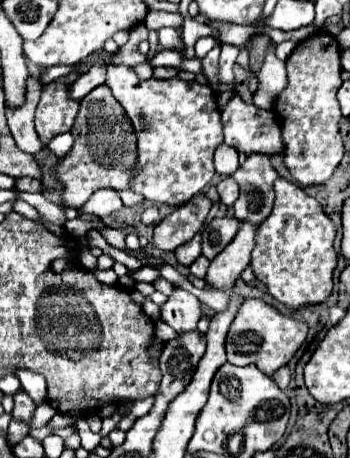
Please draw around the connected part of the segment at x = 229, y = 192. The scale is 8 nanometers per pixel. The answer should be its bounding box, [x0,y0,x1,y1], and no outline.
[217,178,239,206]

